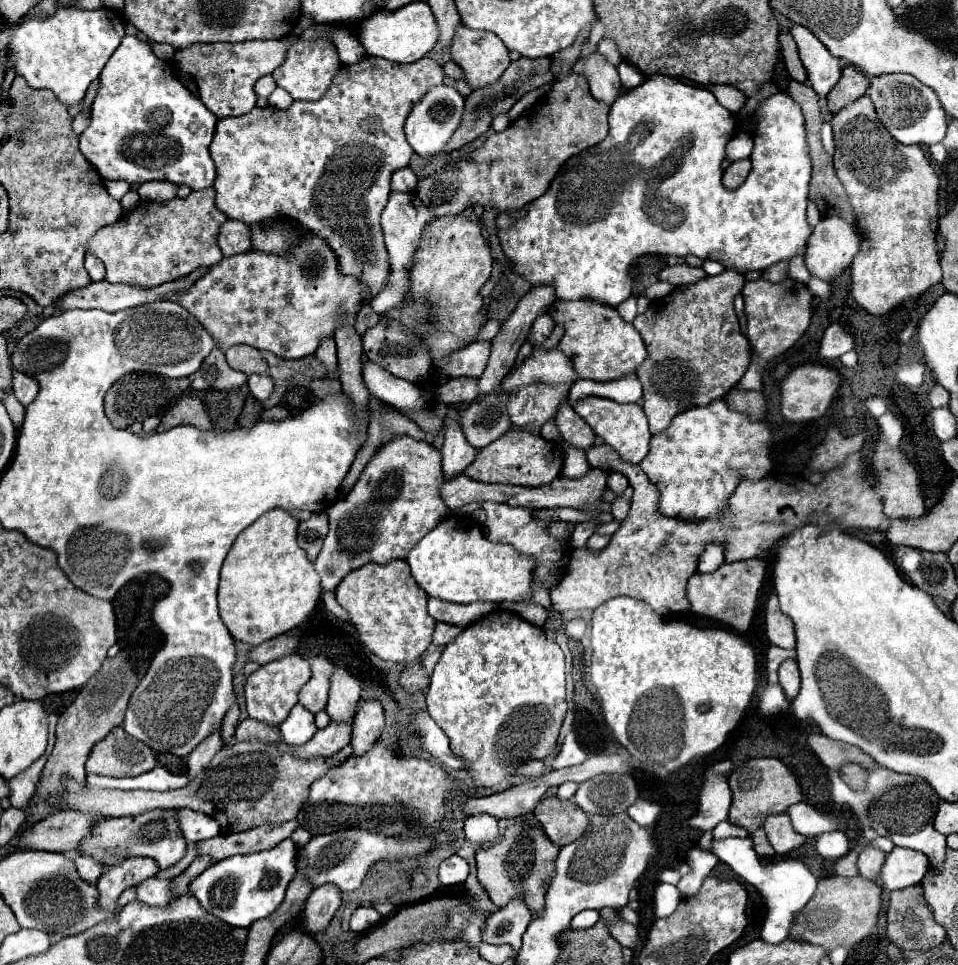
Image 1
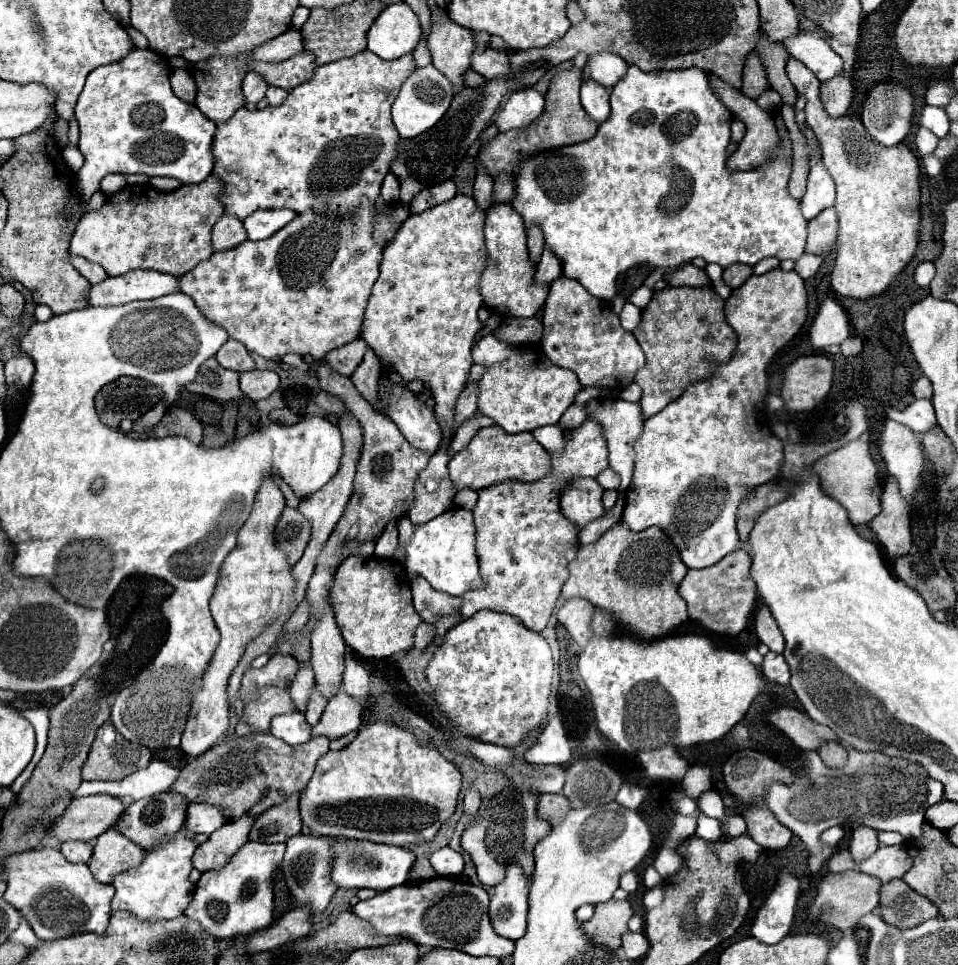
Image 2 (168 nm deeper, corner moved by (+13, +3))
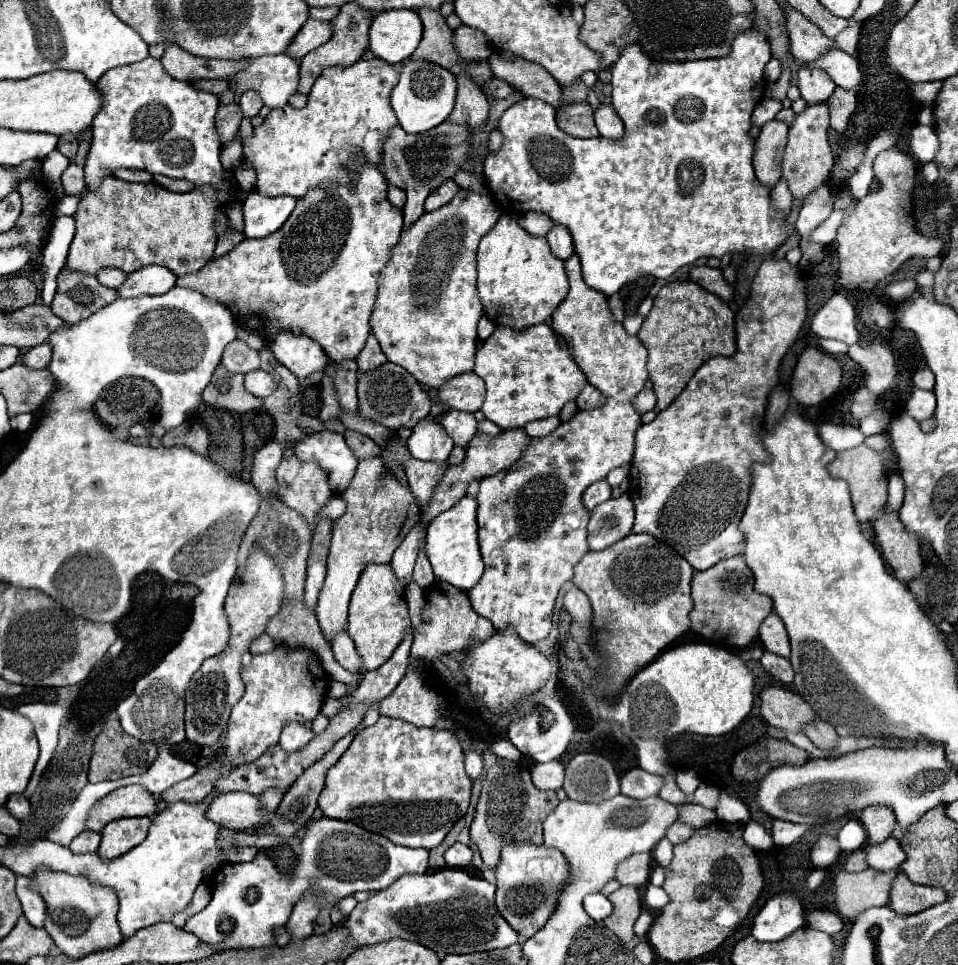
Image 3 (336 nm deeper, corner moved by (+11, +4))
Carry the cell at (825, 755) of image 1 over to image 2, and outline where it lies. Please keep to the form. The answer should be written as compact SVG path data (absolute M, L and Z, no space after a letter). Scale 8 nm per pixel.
M779 706L769 714L769 720L775 728L779 728L785 736L789 736L803 750L817 750L823 742L839 740L835 732L823 724L811 722L805 712L795 710L791 706Z

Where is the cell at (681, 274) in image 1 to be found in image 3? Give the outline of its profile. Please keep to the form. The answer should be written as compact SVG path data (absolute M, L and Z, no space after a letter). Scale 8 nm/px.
M707 265L703 267L693 267L689 271L689 279L695 281L697 285L701 285L703 289L707 289L709 293L721 297L723 301L731 299L733 297L733 289L725 283L723 275L721 275L721 269L711 269Z

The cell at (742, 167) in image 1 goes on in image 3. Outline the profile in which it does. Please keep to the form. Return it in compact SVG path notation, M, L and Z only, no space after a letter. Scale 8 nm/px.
M777 119L765 123L755 139L753 169L763 185L773 187L781 179L781 157L787 143L789 127Z

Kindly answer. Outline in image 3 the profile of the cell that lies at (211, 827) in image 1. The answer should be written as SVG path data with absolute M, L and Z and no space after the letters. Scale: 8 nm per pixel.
M221 793L211 799L205 817L219 827L231 831L245 831L259 823L269 823L273 813L263 813L259 809L259 799L249 793Z

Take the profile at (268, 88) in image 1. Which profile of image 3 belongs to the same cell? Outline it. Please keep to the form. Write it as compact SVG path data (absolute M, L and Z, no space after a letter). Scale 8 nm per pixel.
M245 91L241 97L239 97L239 105L243 109L243 115L247 117L255 117L259 113L259 109L263 107L263 101L261 97L257 95L257 91Z

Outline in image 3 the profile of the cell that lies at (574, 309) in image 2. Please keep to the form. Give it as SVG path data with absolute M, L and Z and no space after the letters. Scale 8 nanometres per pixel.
M577 255L565 261L565 271L569 277L569 293L565 301L553 311L551 329L559 341L569 349L571 357L585 373L587 381L605 393L607 403L593 411L577 411L567 423L561 423L551 435L541 439L531 439L529 449L521 455L515 469L501 471L497 475L481 479L477 495L477 521L479 521L479 549L485 561L485 573L481 581L467 591L471 607L481 617L489 619L495 629L505 629L511 625L523 641L537 643L545 639L551 631L551 615L555 607L557 593L565 581L573 577L573 567L589 551L587 547L587 521L589 511L581 503L583 491L607 477L611 469L629 463L635 447L635 431L639 427L641 415L631 405L631 399L643 389L647 381L647 349L635 337L629 335L619 321L615 321L609 311L607 297L589 285L581 277L581 265Z

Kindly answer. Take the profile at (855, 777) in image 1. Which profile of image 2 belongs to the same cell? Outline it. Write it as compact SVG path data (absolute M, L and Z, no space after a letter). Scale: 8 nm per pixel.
M823 742L817 752L829 768L843 768L843 764L847 762L847 750L839 742Z

